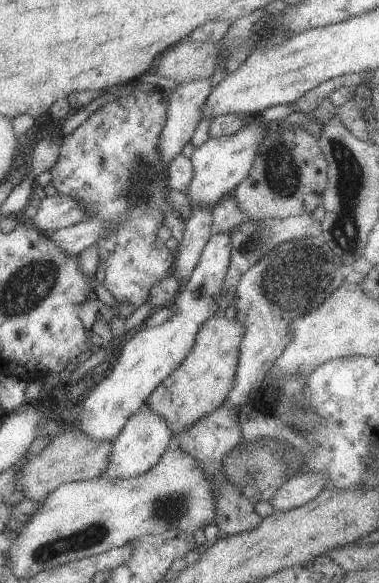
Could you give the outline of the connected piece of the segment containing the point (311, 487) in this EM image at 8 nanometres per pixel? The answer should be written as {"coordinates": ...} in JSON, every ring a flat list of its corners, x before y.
{"coordinates":[[321,472,295,475,276,491,271,504,277,512,305,505,327,489,327,485,328,479]]}

